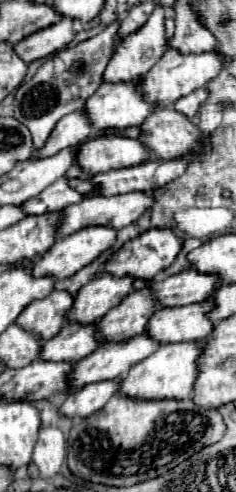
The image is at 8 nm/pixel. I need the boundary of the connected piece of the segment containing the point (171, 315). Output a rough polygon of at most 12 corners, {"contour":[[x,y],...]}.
{"contour":[[213,300],[163,308],[147,330],[163,344],[205,340]]}

